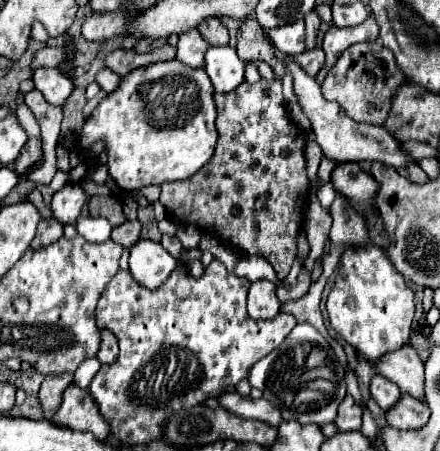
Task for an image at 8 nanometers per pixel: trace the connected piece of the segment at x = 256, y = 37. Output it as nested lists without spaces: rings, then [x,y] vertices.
[[[247,17],[237,33],[239,41],[237,41],[237,53],[241,59],[245,57],[255,57],[259,61],[269,63],[277,75],[285,73],[285,67],[281,65],[281,61],[277,61],[277,57],[273,57],[275,47],[269,41],[265,29],[261,29],[261,25],[257,25],[255,17]]]

